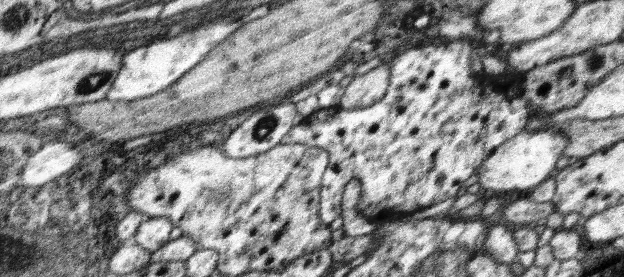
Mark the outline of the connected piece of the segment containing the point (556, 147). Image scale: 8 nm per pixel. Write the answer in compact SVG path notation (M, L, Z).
M523 130L517 137L501 145L479 166L478 182L483 190L499 192L520 191L527 194L527 188L541 185L558 169L555 163L562 157L568 143L566 134L554 130Z

